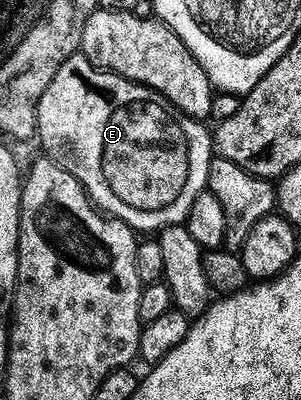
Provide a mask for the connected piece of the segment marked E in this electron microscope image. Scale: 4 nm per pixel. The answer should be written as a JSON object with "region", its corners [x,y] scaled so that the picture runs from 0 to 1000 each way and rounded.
{"region":[[[279,140],[236,143],[206,160],[183,195],[169,200],[156,230],[143,230],[136,258],[123,265],[123,333],[130,355],[150,363],[146,383],[259,445],[269,468],[292,480],[326,525],[359,535],[365,545],[409,550],[449,580],[472,580],[468,575],[532,580],[561,565],[625,558],[628,533],[648,500],[661,500],[661,490],[694,475],[694,423],[714,400],[708,340],[698,318],[688,320],[681,313],[678,303],[625,295],[591,265],[568,263],[538,235],[525,235],[498,215],[468,215],[458,205],[399,195],[389,185],[365,185],[355,175],[326,175]]]}

